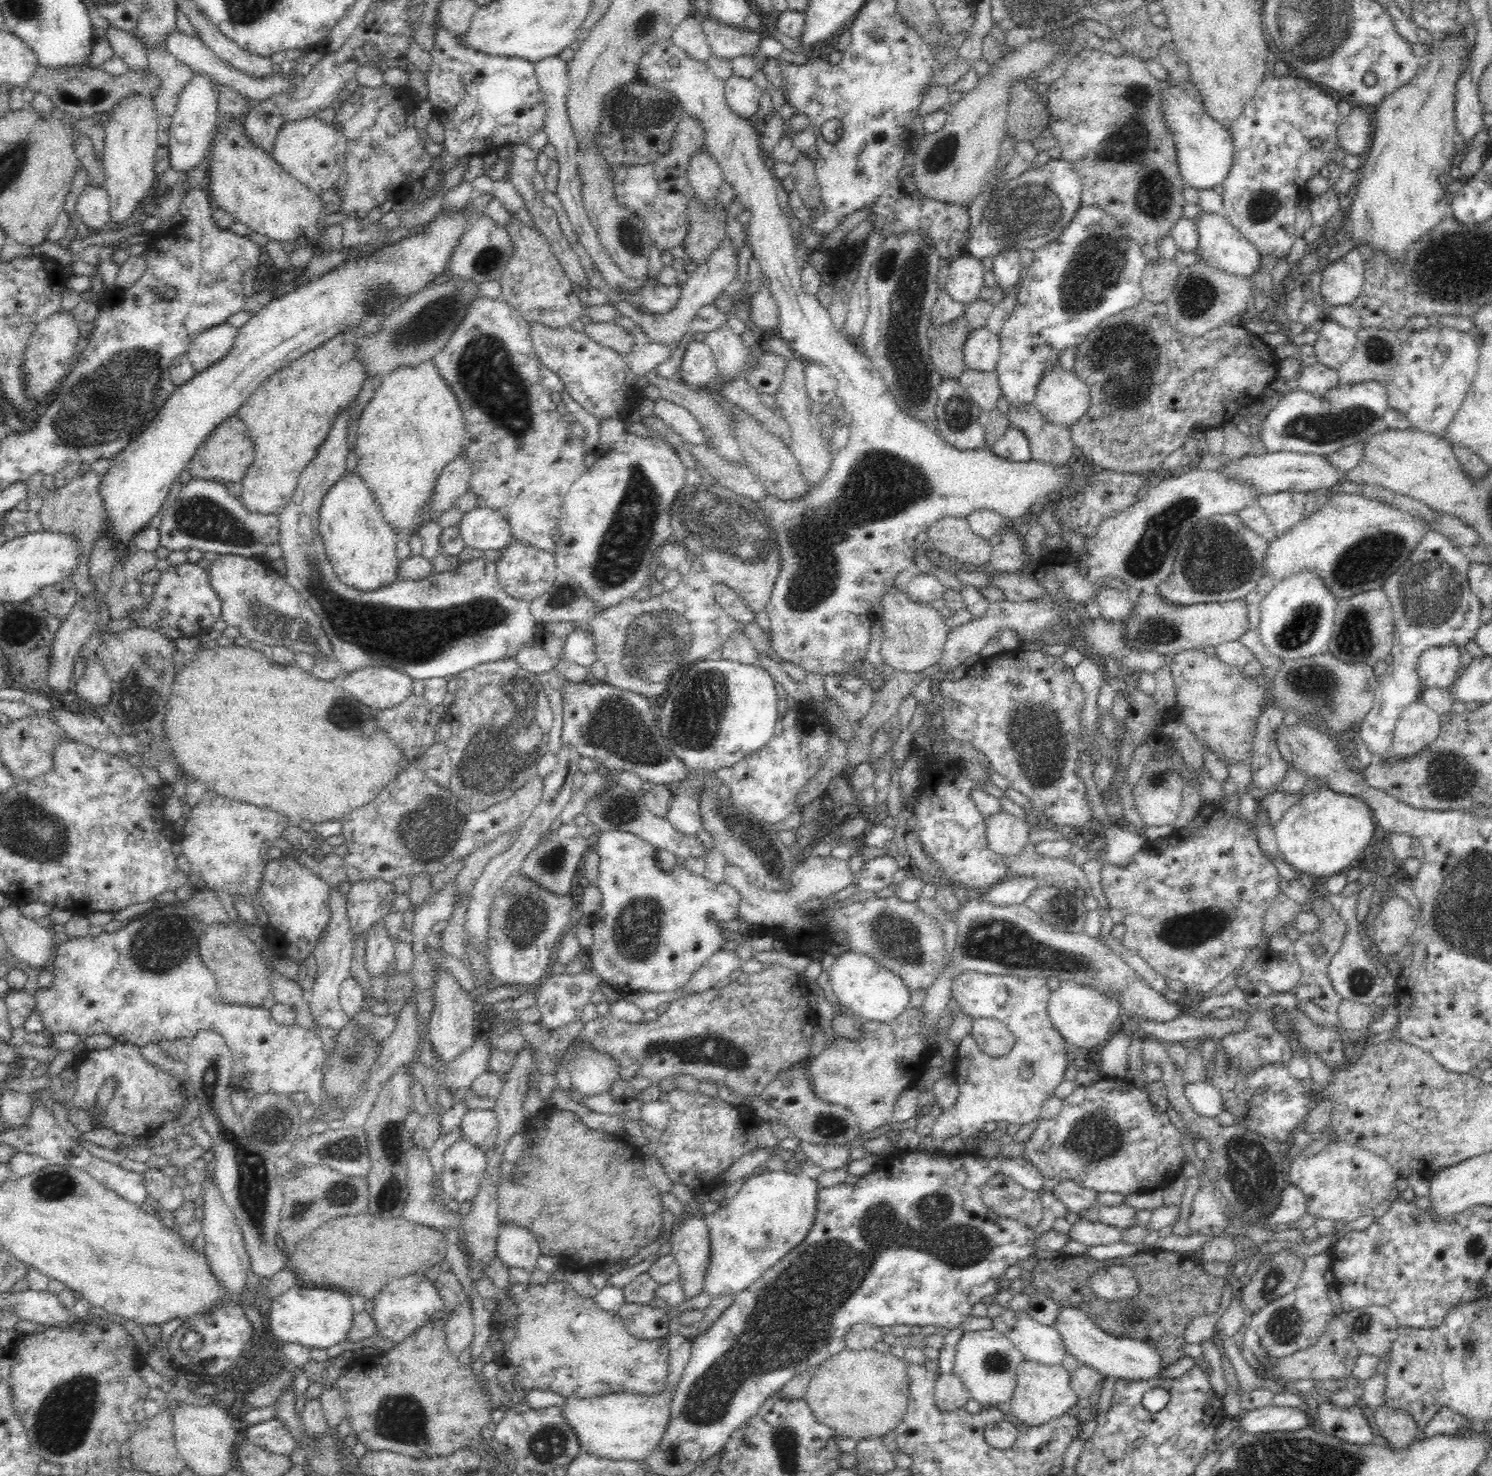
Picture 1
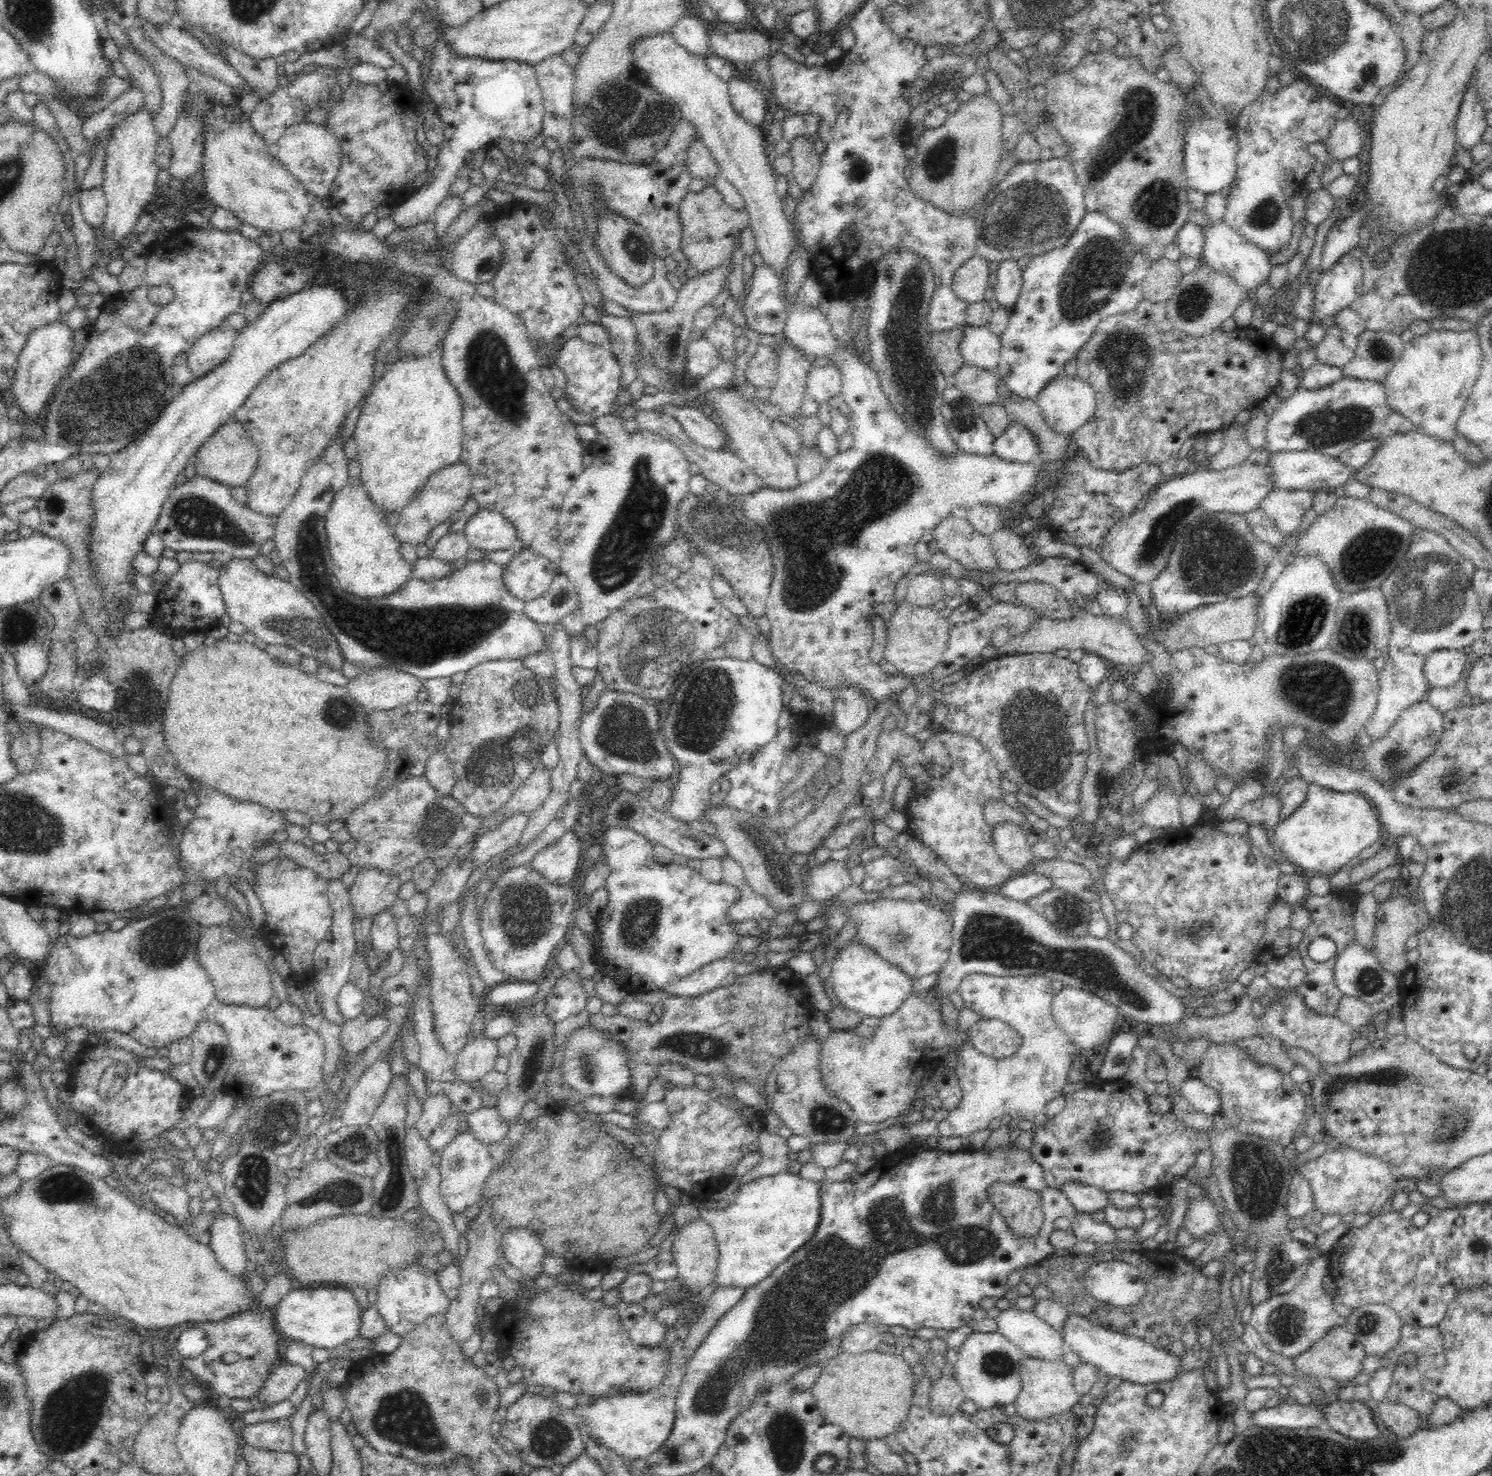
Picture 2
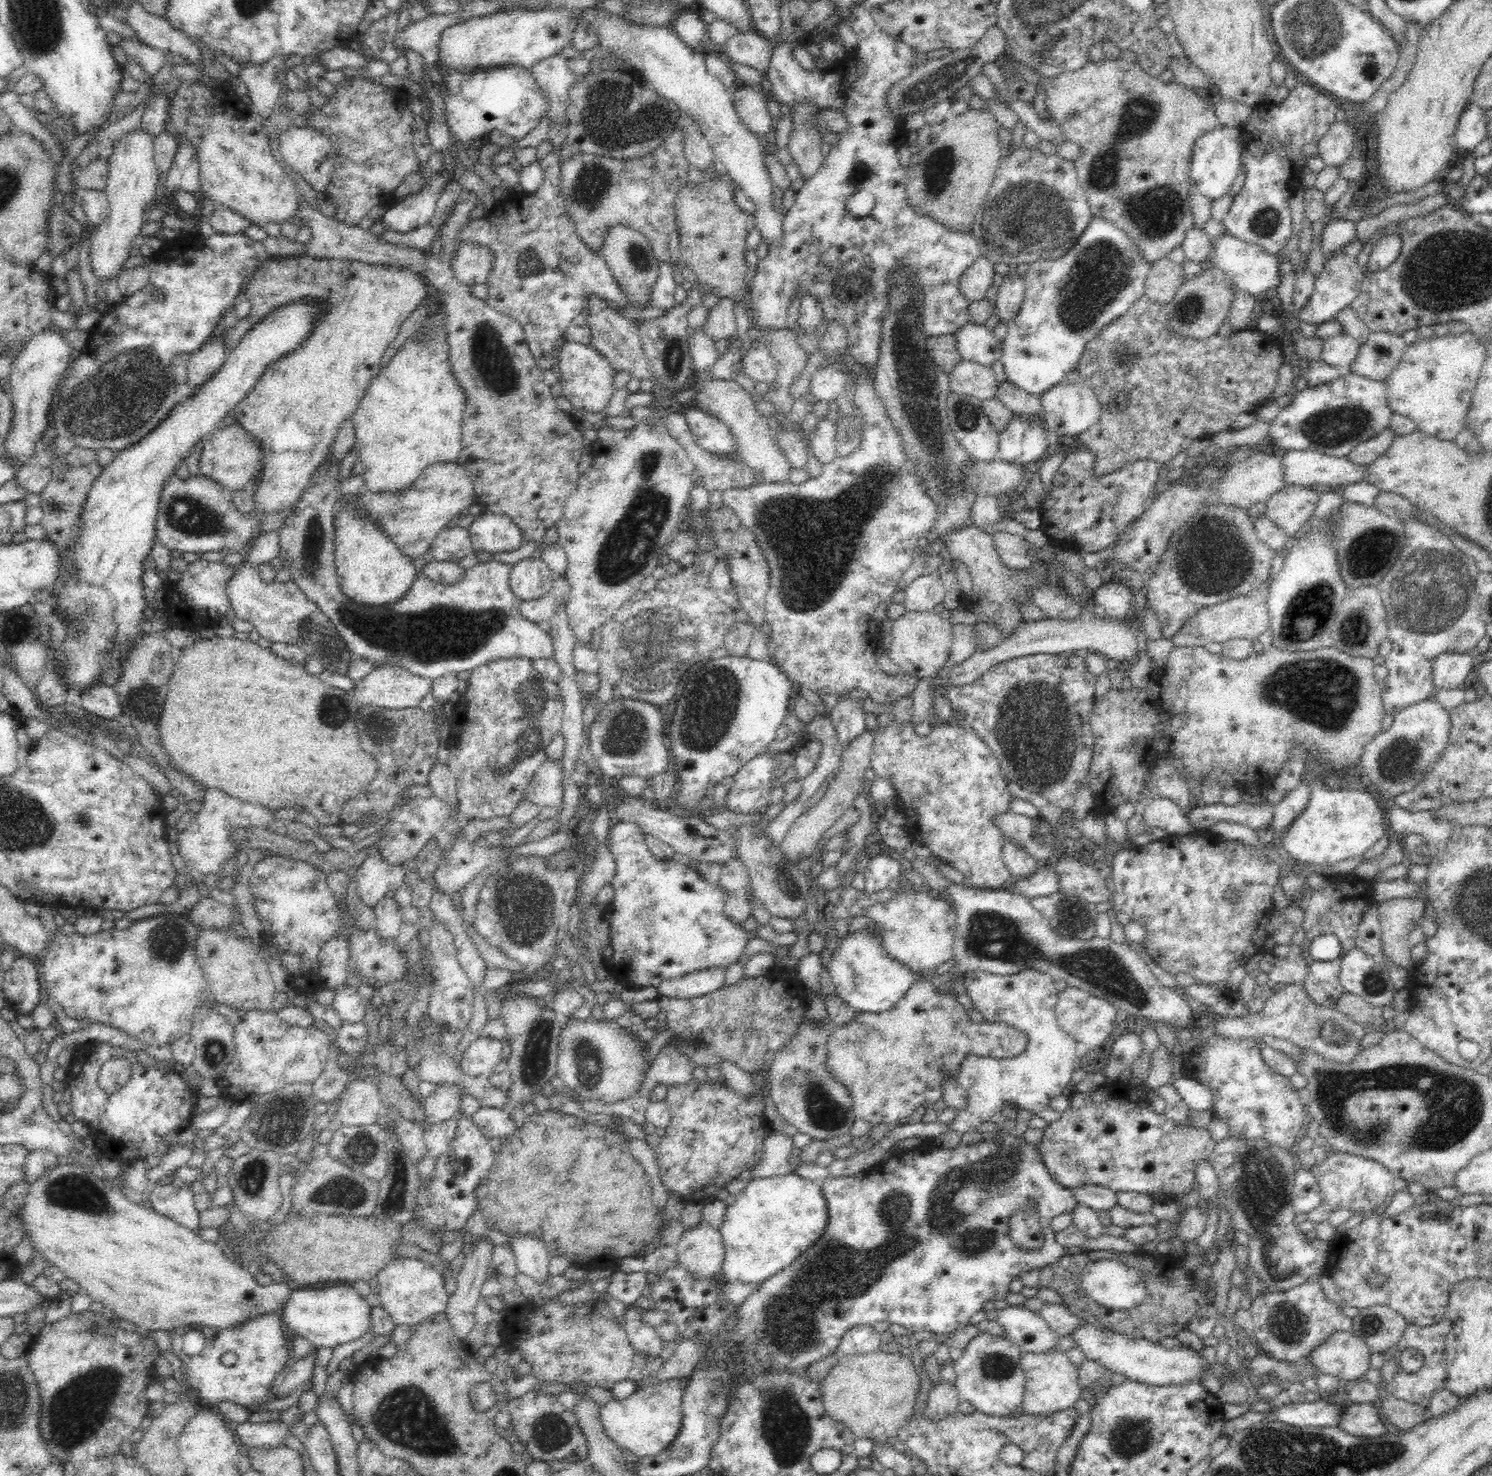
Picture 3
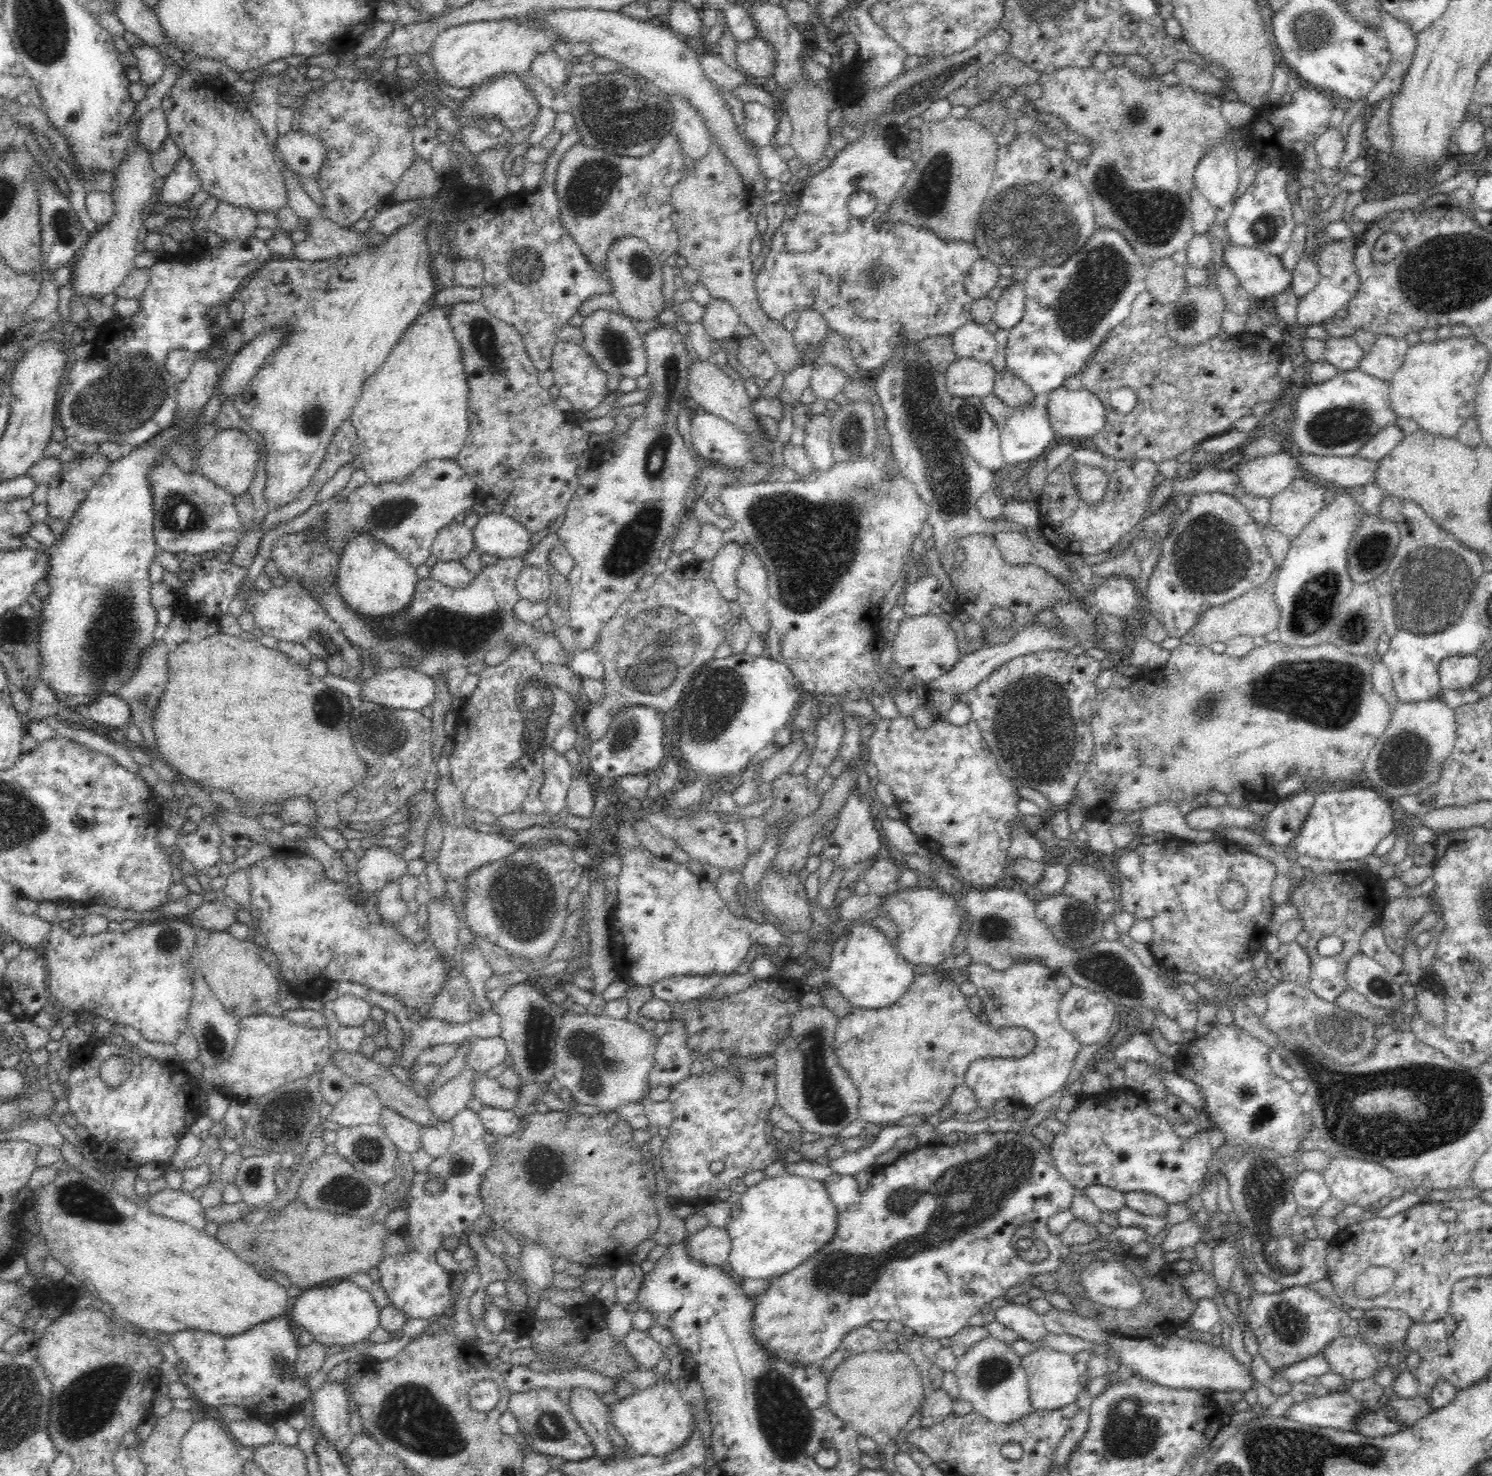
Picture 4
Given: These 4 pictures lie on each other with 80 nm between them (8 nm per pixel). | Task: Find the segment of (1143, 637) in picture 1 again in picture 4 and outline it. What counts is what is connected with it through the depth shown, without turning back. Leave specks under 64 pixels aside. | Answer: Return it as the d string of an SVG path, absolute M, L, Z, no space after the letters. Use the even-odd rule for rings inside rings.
M1275 570L1264 584L1249 590L1234 600L1230 600L1230 602L1226 602L1226 604L1212 606L1206 612L1202 612L1198 622L1188 632L1184 632L1180 636L1181 644L1208 646L1214 641L1224 643L1228 639L1240 635L1252 638L1264 637L1271 630L1276 630L1278 607L1274 605L1274 586L1276 586L1277 578L1277 570Z

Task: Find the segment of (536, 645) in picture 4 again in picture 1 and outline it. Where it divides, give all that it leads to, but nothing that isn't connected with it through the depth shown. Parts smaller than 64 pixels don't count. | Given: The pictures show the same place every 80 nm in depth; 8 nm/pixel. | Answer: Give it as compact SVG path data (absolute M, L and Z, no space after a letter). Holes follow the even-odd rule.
M358 397L337 416L324 446L320 446L314 459L304 468L288 506L279 514L279 544L283 550L287 566L285 579L296 592L308 602L316 613L332 645L331 658L338 666L340 674L350 674L365 666L381 666L398 669L412 679L426 681L428 678L457 676L487 662L499 661L514 656L522 646L539 641L538 623L531 613L530 603L512 598L496 580L496 563L484 556L466 562L451 571L434 573L434 586L430 578L396 580L378 590L358 590L344 584L333 569L333 564L326 556L323 541L318 529L320 502L336 480L347 472L346 460L349 452L348 426L352 410L358 404Z

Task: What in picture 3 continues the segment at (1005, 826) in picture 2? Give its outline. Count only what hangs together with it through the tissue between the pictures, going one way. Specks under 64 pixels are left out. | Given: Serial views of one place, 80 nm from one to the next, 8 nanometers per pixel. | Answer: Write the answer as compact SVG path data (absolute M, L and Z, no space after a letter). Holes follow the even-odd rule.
M1005 834L1000 856L1013 879L1033 876L1037 870L1041 869L1039 862L1031 854Z

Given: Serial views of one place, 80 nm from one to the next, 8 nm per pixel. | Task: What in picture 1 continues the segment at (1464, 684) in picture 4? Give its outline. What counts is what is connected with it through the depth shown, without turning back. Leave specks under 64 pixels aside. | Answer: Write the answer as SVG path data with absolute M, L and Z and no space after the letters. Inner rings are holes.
M1456 645L1452 646L1432 646L1427 648L1418 658L1416 658L1418 681L1423 688L1447 688L1456 681L1460 673L1460 651Z

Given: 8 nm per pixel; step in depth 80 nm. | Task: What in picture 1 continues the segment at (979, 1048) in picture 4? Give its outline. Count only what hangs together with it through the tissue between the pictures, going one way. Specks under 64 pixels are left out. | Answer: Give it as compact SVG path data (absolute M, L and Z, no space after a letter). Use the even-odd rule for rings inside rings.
M906 1008L899 1018L882 1024L863 1022L863 1035L858 1040L837 1037L816 1058L808 1062L810 1089L822 1101L844 1106L856 1117L859 1130L867 1134L889 1122L894 1100L916 1081L928 1068L930 1054L937 1046L926 1045L920 1033L922 1009ZM982 1018L971 1030L982 1052L988 1056L1004 1056L1014 1046L1014 1036L1000 1021Z

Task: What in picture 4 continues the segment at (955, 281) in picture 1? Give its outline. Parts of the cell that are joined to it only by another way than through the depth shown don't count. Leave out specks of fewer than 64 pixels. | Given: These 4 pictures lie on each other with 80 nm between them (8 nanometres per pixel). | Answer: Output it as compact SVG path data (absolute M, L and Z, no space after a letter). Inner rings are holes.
M984 257L972 263L968 274L964 276L964 289L972 300L986 297L986 294L996 286L1000 273L999 265Z

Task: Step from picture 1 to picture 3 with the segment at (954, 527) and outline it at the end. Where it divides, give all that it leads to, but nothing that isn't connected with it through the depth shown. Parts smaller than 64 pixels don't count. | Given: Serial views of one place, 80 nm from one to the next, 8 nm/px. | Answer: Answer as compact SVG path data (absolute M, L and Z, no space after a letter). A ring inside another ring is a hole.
M972 524L957 527L949 531L946 537L938 538L938 541L942 543L942 547L948 549L948 553L954 560L964 562L968 574L972 577L973 589L968 596L964 597L963 605L976 614L979 622L996 625L1001 630L1003 638L1008 638L1024 622L1020 618L1021 610L1016 604L1026 602L1026 588L1042 586L1048 583L1047 580L1042 578L1041 573L1038 575L1039 571L1035 567L1032 567L1034 571L1009 569L1002 563L991 536Z

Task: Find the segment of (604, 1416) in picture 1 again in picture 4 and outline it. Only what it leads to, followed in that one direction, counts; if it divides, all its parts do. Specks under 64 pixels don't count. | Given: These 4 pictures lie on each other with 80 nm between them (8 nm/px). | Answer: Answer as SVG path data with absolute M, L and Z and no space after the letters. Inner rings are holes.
M666 1381L636 1390L625 1400L610 1404L607 1417L636 1456L642 1458L662 1456L682 1446L693 1434L690 1405L681 1395L677 1382Z

